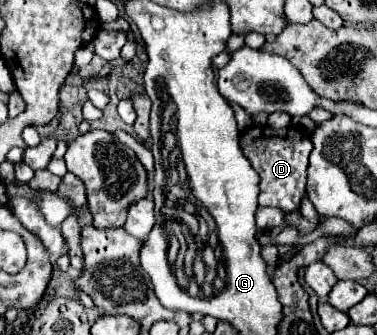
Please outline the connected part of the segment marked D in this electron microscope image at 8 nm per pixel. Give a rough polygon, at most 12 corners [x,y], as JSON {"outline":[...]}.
{"outline":[[251,126],[241,150],[261,176],[259,206],[299,210],[311,136]]}

